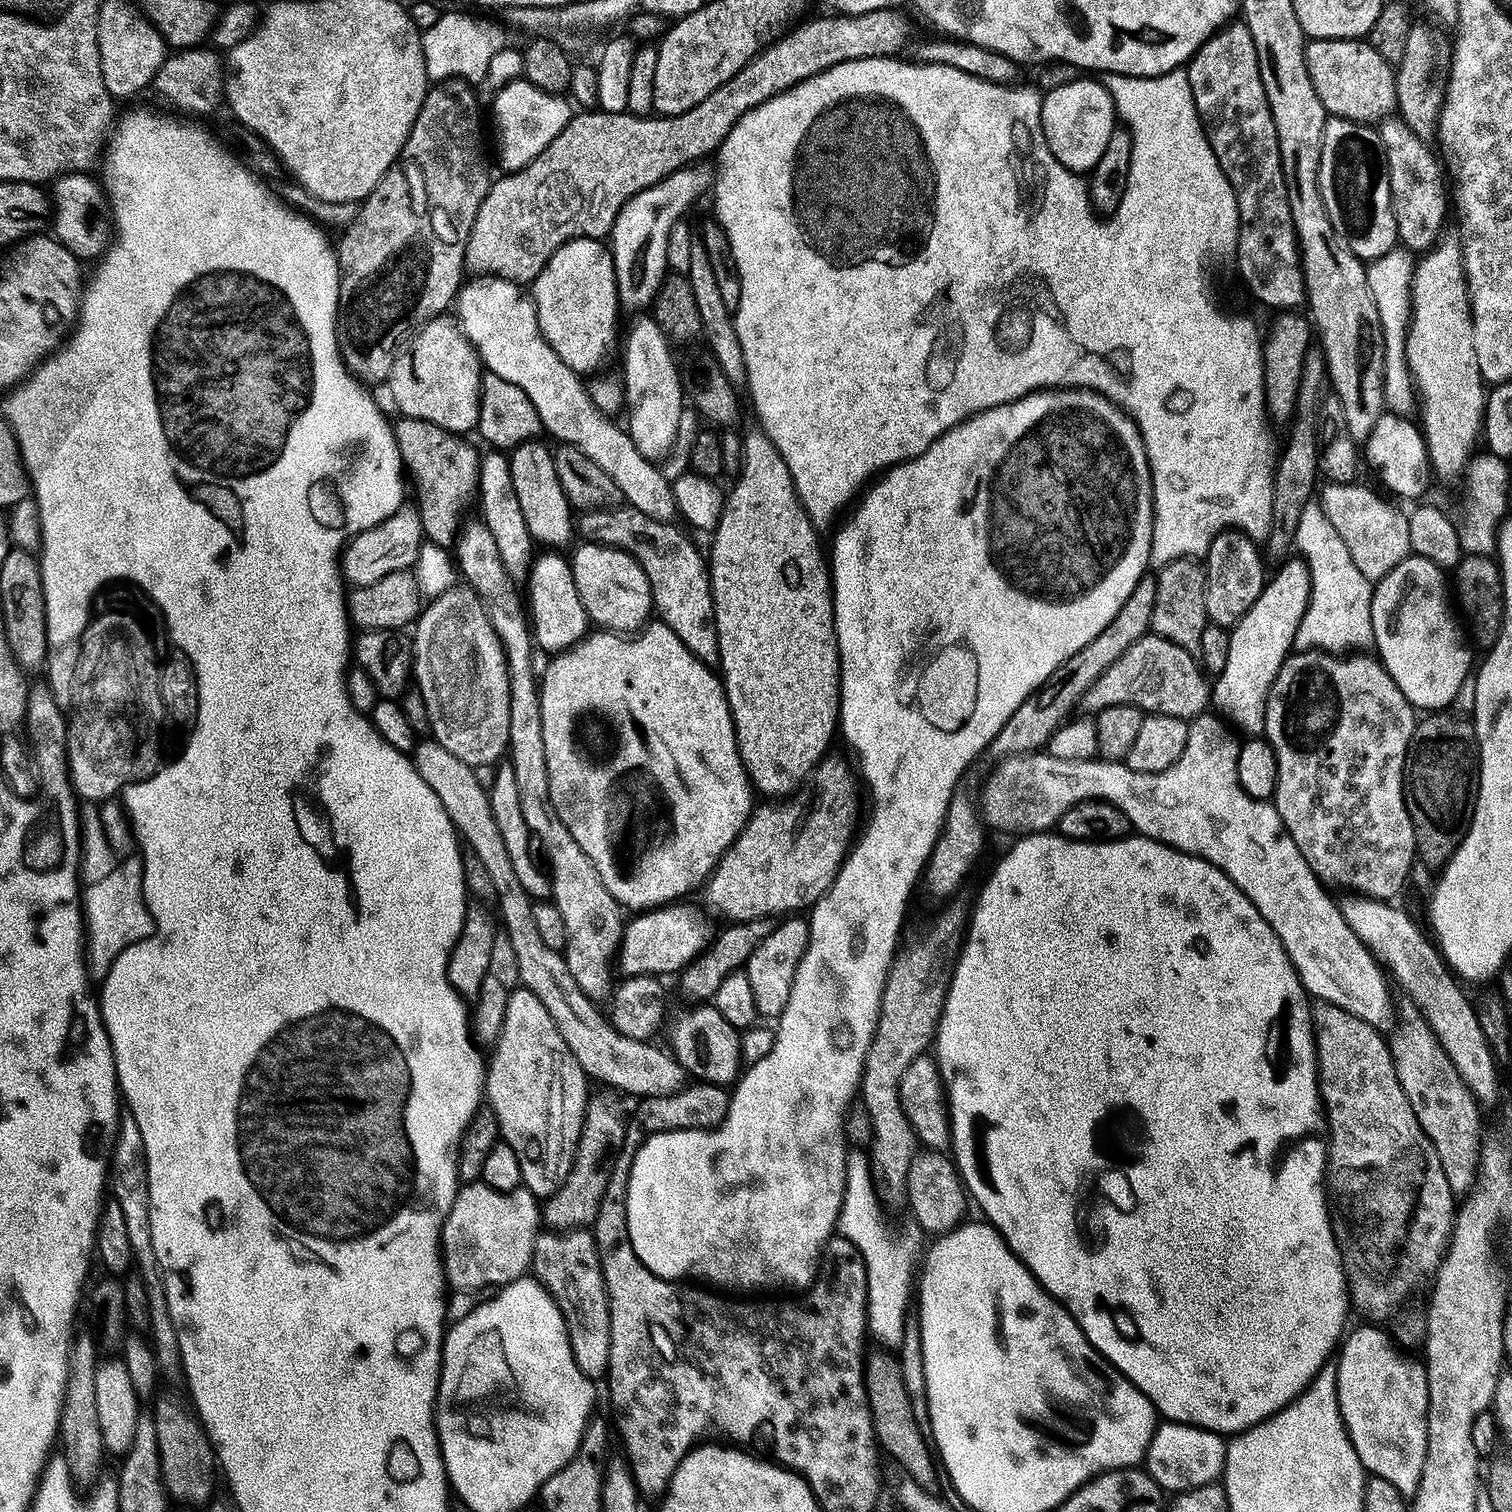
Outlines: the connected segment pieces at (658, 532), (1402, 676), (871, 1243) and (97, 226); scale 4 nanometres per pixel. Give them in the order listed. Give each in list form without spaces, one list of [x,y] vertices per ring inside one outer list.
[[[620,506],[615,510],[588,510],[579,517],[578,532],[588,542],[621,548],[640,563],[652,591],[652,606],[659,623],[670,626],[674,634],[704,664],[712,666],[720,659],[716,611],[712,605],[712,582],[706,560],[671,523],[647,517],[641,510]]]
[[[1410,554],[1390,574],[1375,581],[1372,589],[1375,651],[1398,690],[1417,710],[1447,709],[1474,668],[1469,641],[1452,617],[1450,588],[1444,585],[1444,576],[1434,562]]]
[[[856,1158],[848,1160],[845,1168],[844,1198],[837,1220],[837,1231],[855,1245],[867,1270],[868,1331],[873,1337],[876,1335],[884,1343],[881,1345],[885,1349],[896,1350],[899,1349],[904,1337],[904,1318],[908,1312],[908,1309],[906,1309],[908,1306],[907,1296],[910,1292],[910,1282],[912,1280],[913,1283],[914,1280],[914,1272],[912,1276],[909,1256],[895,1244],[889,1228],[881,1218],[882,1210],[869,1169],[871,1170],[871,1167],[867,1159],[865,1161],[856,1160]]]
[[[65,172],[56,177],[50,188],[50,200],[54,205],[50,216],[51,231],[81,262],[103,257],[114,236],[105,189],[97,181],[96,185],[90,177],[85,172]]]

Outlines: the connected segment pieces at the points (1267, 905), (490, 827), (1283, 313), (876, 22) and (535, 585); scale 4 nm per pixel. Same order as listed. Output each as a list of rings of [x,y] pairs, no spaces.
[[[1201,714],[1189,723],[1182,754],[1161,772],[1139,772],[1136,768],[1129,768],[1127,763],[1105,758],[1066,762],[1066,758],[1054,758],[1046,750],[1003,757],[984,784],[983,819],[1000,832],[1031,834],[1055,829],[1062,814],[1083,800],[1105,800],[1118,806],[1139,835],[1202,858],[1225,872],[1278,934],[1309,997],[1332,1003],[1362,1018],[1373,1028],[1384,1030],[1392,1020],[1392,996],[1380,973],[1381,965],[1346,924],[1339,903],[1324,893],[1327,892],[1325,885],[1310,870],[1298,846],[1294,846],[1294,838],[1290,838],[1284,828],[1275,803],[1255,800],[1246,794],[1246,790],[1242,790],[1238,782],[1241,741],[1236,740],[1237,733],[1219,715],[1208,715]]]
[[[431,738],[421,739],[411,753],[410,759],[418,770],[418,774],[422,774],[422,782],[426,782],[430,790],[434,790],[436,803],[442,805],[446,810],[446,814],[451,818],[457,830],[459,839],[467,847],[472,848],[474,854],[478,854],[478,858],[482,858],[482,866],[486,866],[486,874],[490,874],[490,882],[494,882],[494,903],[500,907],[500,916],[504,919],[503,933],[510,940],[510,945],[514,948],[517,958],[519,983],[529,988],[538,998],[538,1002],[546,1006],[546,1014],[554,1018],[554,1026],[558,1026],[558,1034],[562,1034],[566,1046],[570,1046],[574,1058],[578,1058],[578,1066],[582,1066],[584,1075],[593,1081],[601,1080],[602,1083],[618,1088],[622,1092],[629,1092],[630,1095],[636,1096],[635,1098],[670,1096],[684,1088],[686,1084],[684,1067],[663,1047],[660,1049],[656,1042],[626,1038],[615,1031],[605,1015],[603,1018],[596,1009],[599,1007],[580,989],[578,982],[574,982],[574,974],[570,974],[570,966],[565,962],[563,955],[551,949],[550,946],[546,946],[534,920],[534,901],[526,894],[526,890],[522,890],[522,882],[518,882],[518,877],[514,875],[514,866],[510,866],[510,854],[506,854],[502,834],[498,834],[498,822],[494,822],[494,810],[490,810],[488,788],[480,785],[480,780],[476,777],[479,776],[477,769],[462,762],[462,758],[454,758],[454,754],[446,750],[446,746],[442,746]]]
[[[1280,310],[1275,313],[1272,337],[1263,345],[1264,353],[1264,402],[1271,423],[1291,425],[1296,415],[1298,386],[1302,382],[1302,366],[1308,349],[1314,344],[1314,325],[1307,315],[1299,316],[1296,310]]]
[[[879,8],[877,12],[867,12],[861,16],[841,16],[839,14],[827,14],[821,20],[812,20],[809,24],[800,24],[793,32],[785,31],[784,37],[773,39],[772,43],[755,56],[744,69],[738,74],[734,74],[734,78],[730,78],[722,86],[718,86],[718,90],[714,90],[714,94],[710,94],[710,98],[706,98],[702,102],[698,102],[698,106],[694,106],[690,110],[686,110],[677,116],[662,116],[659,114],[648,116],[633,116],[631,112],[602,112],[599,110],[580,110],[573,115],[568,121],[568,125],[556,137],[554,142],[550,142],[548,148],[542,150],[540,154],[535,156],[525,168],[520,168],[517,172],[510,172],[501,175],[501,180],[493,179],[489,186],[485,200],[478,208],[477,217],[474,218],[473,229],[470,230],[469,241],[466,242],[464,268],[467,271],[472,271],[472,274],[491,274],[500,276],[502,279],[511,280],[519,286],[531,285],[532,281],[538,278],[538,274],[546,266],[546,262],[554,254],[554,250],[558,250],[567,240],[574,240],[577,236],[585,236],[591,240],[600,240],[607,237],[611,233],[614,222],[618,218],[618,210],[622,210],[622,206],[630,198],[634,198],[634,194],[638,194],[642,190],[646,190],[650,186],[654,186],[662,178],[672,175],[680,168],[689,167],[693,162],[703,161],[704,156],[708,156],[717,151],[721,141],[726,138],[726,134],[730,134],[730,130],[738,122],[738,118],[742,114],[746,114],[752,108],[756,108],[762,102],[766,102],[771,96],[775,96],[777,92],[785,92],[787,88],[792,88],[795,84],[801,84],[810,76],[817,76],[820,72],[825,72],[828,68],[832,68],[835,64],[841,64],[847,60],[861,60],[867,56],[892,56],[905,51],[906,45],[909,43],[908,28],[900,20],[895,20],[893,13],[885,8]]]
[[[548,550],[545,556],[537,555],[528,573],[527,587],[532,587],[532,612],[530,608],[530,632],[535,643],[540,644],[548,654],[559,654],[573,648],[590,632],[590,621],[578,598],[578,586],[574,586],[572,565],[563,555]]]

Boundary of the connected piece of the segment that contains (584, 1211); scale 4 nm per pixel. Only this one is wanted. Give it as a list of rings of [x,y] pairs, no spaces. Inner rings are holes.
[[[593,1095],[584,1114],[584,1125],[581,1128],[580,1143],[576,1148],[575,1163],[572,1171],[562,1186],[553,1191],[548,1201],[542,1204],[542,1220],[549,1229],[558,1232],[584,1230],[595,1225],[600,1203],[607,1190],[609,1173],[600,1172],[600,1163],[604,1155],[612,1148],[616,1139],[621,1139],[626,1121],[620,1117],[620,1104],[612,1096]]]

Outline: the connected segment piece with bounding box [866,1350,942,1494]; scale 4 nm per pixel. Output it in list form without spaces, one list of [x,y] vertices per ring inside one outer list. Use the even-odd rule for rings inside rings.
[[[879,1350],[867,1357],[866,1383],[868,1386],[868,1405],[872,1408],[872,1423],[876,1425],[876,1439],[900,1463],[907,1479],[917,1484],[923,1492],[939,1493],[942,1472],[937,1457],[930,1447],[929,1437],[918,1422],[914,1422],[914,1410],[906,1394],[906,1382],[902,1382],[900,1361],[891,1351]],[[929,1448],[929,1449],[928,1449]],[[937,1468],[937,1469],[936,1469]]]

